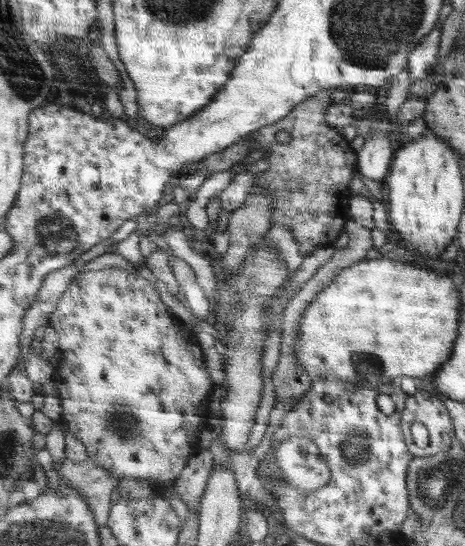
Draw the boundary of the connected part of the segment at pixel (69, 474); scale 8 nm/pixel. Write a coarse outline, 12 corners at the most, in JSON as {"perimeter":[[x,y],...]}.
{"perimeter":[[66,458],[62,480],[86,494],[98,526],[108,528],[120,480],[90,458]]}

